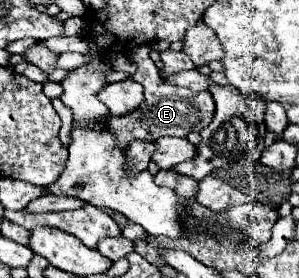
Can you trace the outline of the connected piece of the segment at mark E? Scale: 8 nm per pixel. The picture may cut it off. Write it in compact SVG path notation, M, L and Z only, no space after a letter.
M148 44L134 47L134 51L130 51L130 59L138 65L138 71L134 73L134 79L144 87L144 103L140 105L140 109L114 117L108 115L106 121L102 121L102 125L116 135L116 143L118 147L128 147L132 143L132 139L140 139L140 141L156 141L160 137L172 135L172 137L186 137L190 131L200 131L204 129L212 115L214 115L214 101L212 95L206 91L196 93L184 87L176 87L170 85L166 81L156 79L156 67L154 61L148 57L150 47Z

